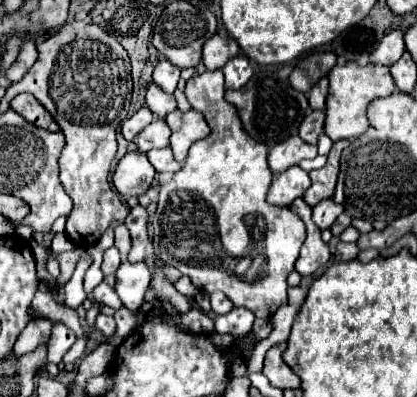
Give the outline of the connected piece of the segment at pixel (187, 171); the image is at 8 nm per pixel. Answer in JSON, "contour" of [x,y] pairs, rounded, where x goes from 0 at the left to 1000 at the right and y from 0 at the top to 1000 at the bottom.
{"contour":[[[492,179],[448,204],[444,239],[468,280],[482,280],[506,320],[506,340],[472,355],[448,390],[444,416],[381,476],[376,537],[362,552],[367,567],[367,627],[376,652],[429,678],[458,703],[458,713],[492,733],[540,738],[564,773],[588,773],[626,804],[650,804],[659,783],[688,763],[688,693],[717,647],[717,627],[731,607],[731,567],[693,521],[659,521],[635,506],[655,436],[640,416],[640,370],[592,345],[583,330],[564,270],[554,270],[535,239],[535,184]]]}

